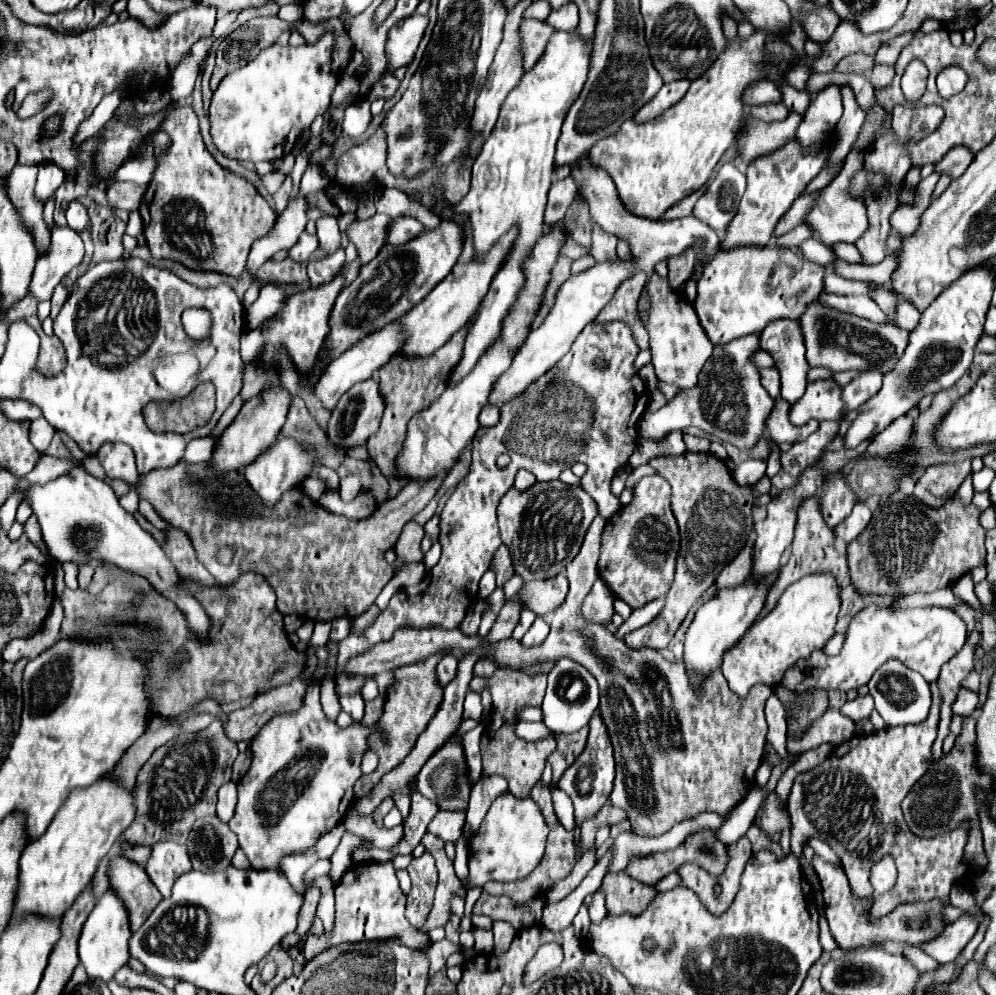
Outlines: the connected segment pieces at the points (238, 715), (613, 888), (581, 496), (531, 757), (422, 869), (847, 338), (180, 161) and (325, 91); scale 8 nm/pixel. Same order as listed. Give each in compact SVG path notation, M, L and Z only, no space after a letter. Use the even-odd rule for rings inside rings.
M295 679L291 685L281 685L279 689L261 693L251 705L229 715L229 723L225 723L227 737L231 737L231 741L251 741L269 717L299 709L305 689L305 683Z
M623 871L607 873L602 888L607 915L639 915L643 913L643 909L647 909L649 901L657 897L655 885L643 885L641 881L631 879Z
M549 481L535 483L525 491L509 489L497 515L501 539L513 555L515 573L525 581L537 581L563 573L565 565L579 553L583 537L597 515L597 505L579 485Z
M497 669L493 677L473 677L471 689L481 691L483 687L491 689L493 695L493 711L491 719L481 737L481 753L483 753L483 773L485 775L501 775L509 783L509 791L515 797L529 797L531 787L541 779L547 757L557 749L555 737L547 737L541 741L523 741L515 733L515 725L519 723L517 715L523 707L539 707L543 703L543 693L547 687L547 673L527 675L513 669Z
M423 853L421 857L411 861L407 871L411 877L411 891L407 895L407 921L419 929L425 925L427 913L431 911L431 901L435 897L435 859L429 853Z
M819 301L809 303L807 311L799 317L799 321L807 347L807 363L811 367L827 367L831 371L879 369L881 373L887 373L897 365L909 341L909 333L905 329L899 329L897 325L875 325L867 319L833 311Z
M169 107L163 109L163 121L159 131L165 131L171 139L163 155L157 157L157 169L143 195L143 205L139 209L143 217L143 235L155 259L181 261L191 269L209 269L239 277L247 265L247 255L255 239L269 233L277 213L267 203L267 199L243 177L223 169L215 157L207 151L203 137L199 133L199 121L191 107Z
M271 45L243 69L223 77L209 107L213 143L231 159L273 161L285 157L315 117L329 107L337 77L319 45Z

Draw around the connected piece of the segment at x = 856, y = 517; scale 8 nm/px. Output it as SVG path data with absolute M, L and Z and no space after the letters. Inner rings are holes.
M859 503L859 505L853 507L853 513L851 513L843 523L839 523L839 525L833 529L833 535L835 535L837 539L843 539L843 541L851 543L851 541L867 527L869 521L871 521L871 511L867 509L865 503Z

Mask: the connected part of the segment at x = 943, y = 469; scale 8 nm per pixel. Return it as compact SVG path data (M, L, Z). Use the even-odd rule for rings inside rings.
M971 457L955 465L931 465L923 471L915 485L915 497L931 507L941 507L971 471Z

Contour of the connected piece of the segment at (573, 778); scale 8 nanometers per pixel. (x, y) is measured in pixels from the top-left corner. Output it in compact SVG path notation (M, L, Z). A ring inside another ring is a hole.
M595 711L593 719L591 719L591 731L589 731L589 739L587 739L587 747L585 751L577 757L577 761L561 775L561 779L557 781L557 787L561 791L565 791L573 805L575 805L575 825L581 827L581 823L585 819L593 819L599 809L605 805L605 801L611 795L613 789L613 779L615 779L615 759L613 759L613 747L607 735L607 727L601 721L599 711Z

